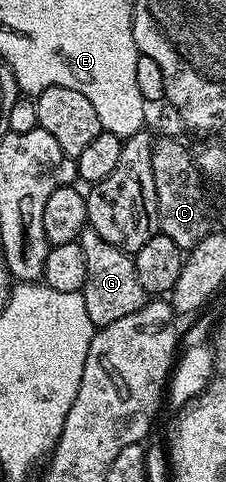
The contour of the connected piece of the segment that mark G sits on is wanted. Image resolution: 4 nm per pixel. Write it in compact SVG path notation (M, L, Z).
M92 230L82 232L81 245L84 249L84 262L88 265L86 284L81 292L84 306L88 309L88 317L95 328L112 325L112 321L120 321L120 317L128 317L128 313L136 313L136 309L148 302L144 285L136 281L136 269L133 258L127 252L116 249L116 245L108 245L100 233Z

